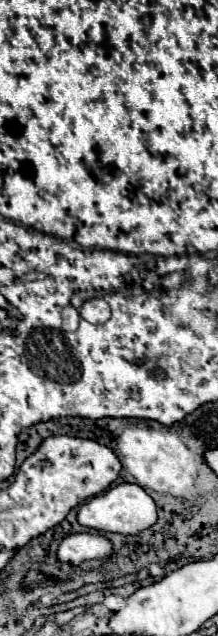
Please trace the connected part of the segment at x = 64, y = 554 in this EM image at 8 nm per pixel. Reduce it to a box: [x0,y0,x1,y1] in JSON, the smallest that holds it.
[58,535,112,567]

